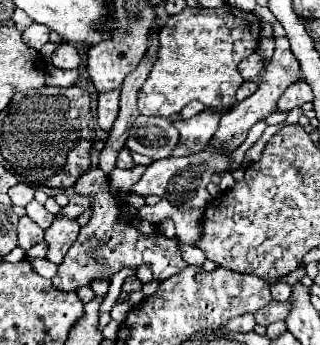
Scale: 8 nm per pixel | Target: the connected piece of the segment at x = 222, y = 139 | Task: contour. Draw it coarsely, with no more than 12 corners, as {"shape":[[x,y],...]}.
{"shape":[[287,38],[253,96],[221,118],[209,144],[231,154],[301,76]]}

